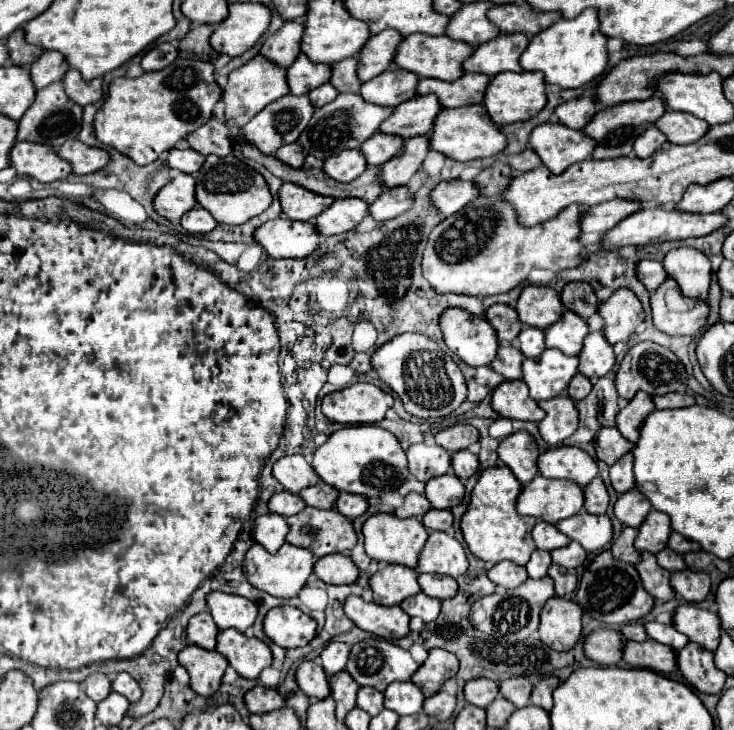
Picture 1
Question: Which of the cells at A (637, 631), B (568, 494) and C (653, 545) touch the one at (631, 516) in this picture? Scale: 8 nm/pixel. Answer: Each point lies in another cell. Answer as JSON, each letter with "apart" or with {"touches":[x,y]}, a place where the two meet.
{"A":"apart","B":"apart","C":{"touches":[645,518]}}

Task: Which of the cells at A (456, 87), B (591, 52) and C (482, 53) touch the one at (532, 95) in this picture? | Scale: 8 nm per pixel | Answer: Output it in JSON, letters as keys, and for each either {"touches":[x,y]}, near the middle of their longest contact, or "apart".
{"A":{"touches":[483,90]},"B":{"touches":[537,71]},"C":{"touches":[506,71]}}

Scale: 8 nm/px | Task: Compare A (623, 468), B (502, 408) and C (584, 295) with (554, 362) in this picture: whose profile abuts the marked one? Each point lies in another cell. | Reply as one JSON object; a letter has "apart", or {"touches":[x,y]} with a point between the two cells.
{"A":"apart","B":{"touches":[528,391]},"C":"apart"}

